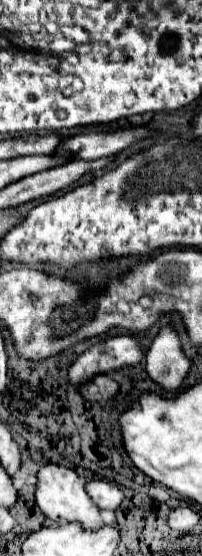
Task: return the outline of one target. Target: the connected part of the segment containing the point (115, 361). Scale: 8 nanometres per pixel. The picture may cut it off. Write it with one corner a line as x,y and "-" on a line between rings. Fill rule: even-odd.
123,334
123,336
107,336
93,344
87,352
83,352
69,368
69,382
71,384
83,384
89,380
89,376
119,370
123,366
135,366
143,360
145,350
151,344
151,334
135,336
135,334

